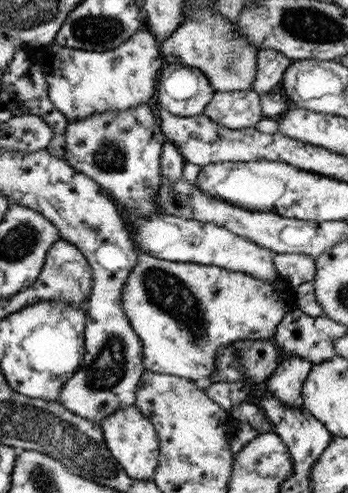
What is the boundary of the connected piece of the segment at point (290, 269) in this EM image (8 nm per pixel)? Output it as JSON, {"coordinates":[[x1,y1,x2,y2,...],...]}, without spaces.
{"coordinates":[[283,252,274,254,272,262,279,275,294,287,312,281,315,273,314,260,307,254]]}

